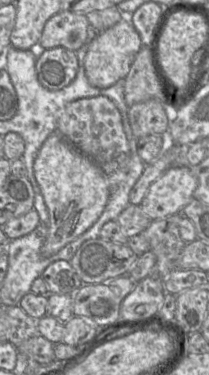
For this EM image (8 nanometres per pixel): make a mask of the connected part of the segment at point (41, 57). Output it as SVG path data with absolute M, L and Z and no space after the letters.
M63 47L36 50L36 73L39 82L51 91L68 86L78 72L75 51Z

